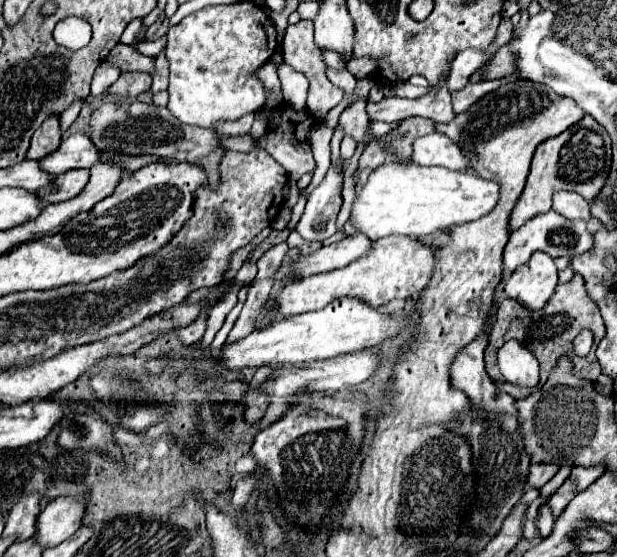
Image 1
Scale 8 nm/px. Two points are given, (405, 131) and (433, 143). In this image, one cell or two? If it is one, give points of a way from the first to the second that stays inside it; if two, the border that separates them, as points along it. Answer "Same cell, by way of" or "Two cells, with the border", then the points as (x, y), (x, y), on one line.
Two cells, with the border (413, 161), (412, 154), (414, 142), (418, 138), (421, 138), (422, 136), (427, 136), (428, 134), (433, 134), (437, 131)

